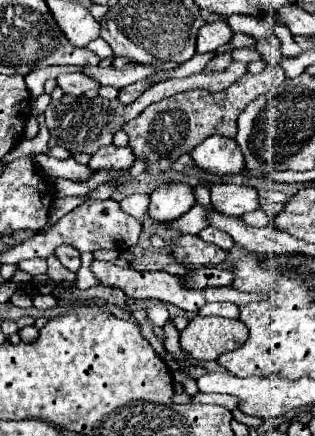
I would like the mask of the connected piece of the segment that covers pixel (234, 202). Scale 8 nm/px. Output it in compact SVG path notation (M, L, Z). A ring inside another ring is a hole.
M210 184L212 206L214 210L228 216L242 216L258 208L258 194L250 186L228 186L228 184Z

